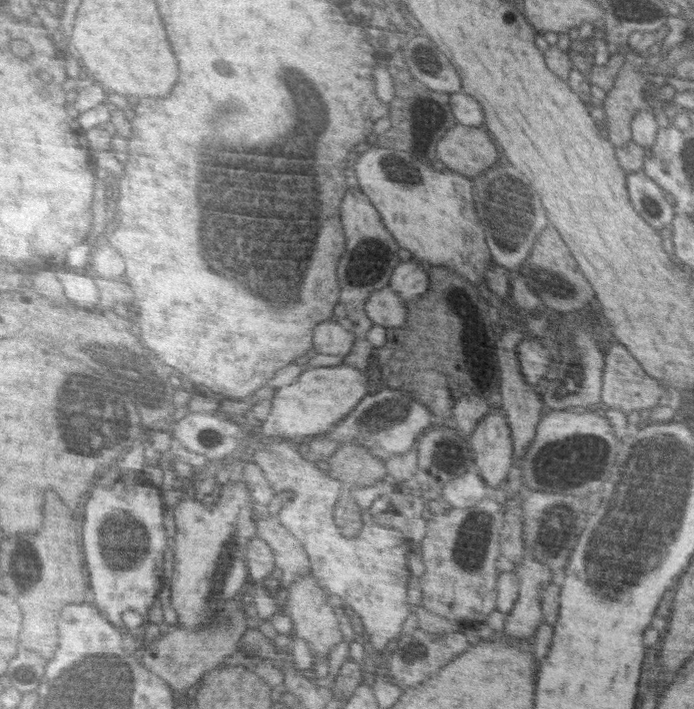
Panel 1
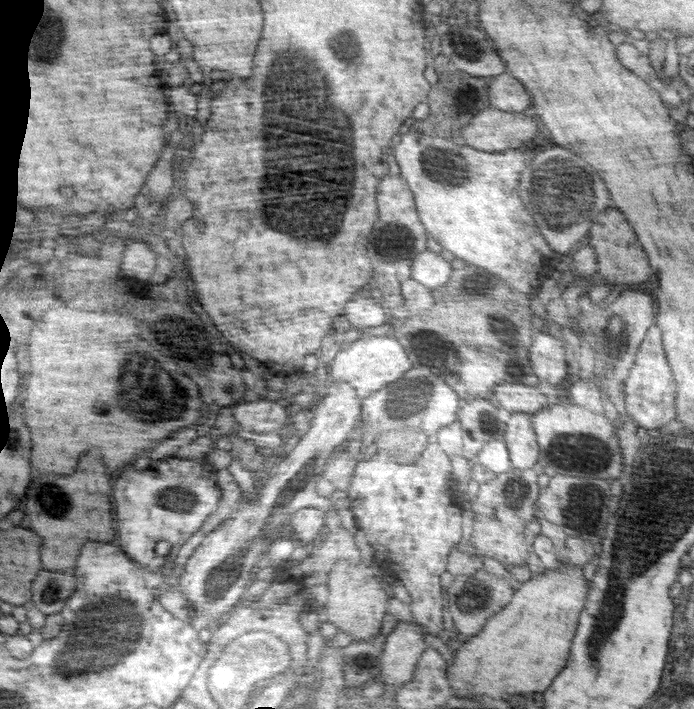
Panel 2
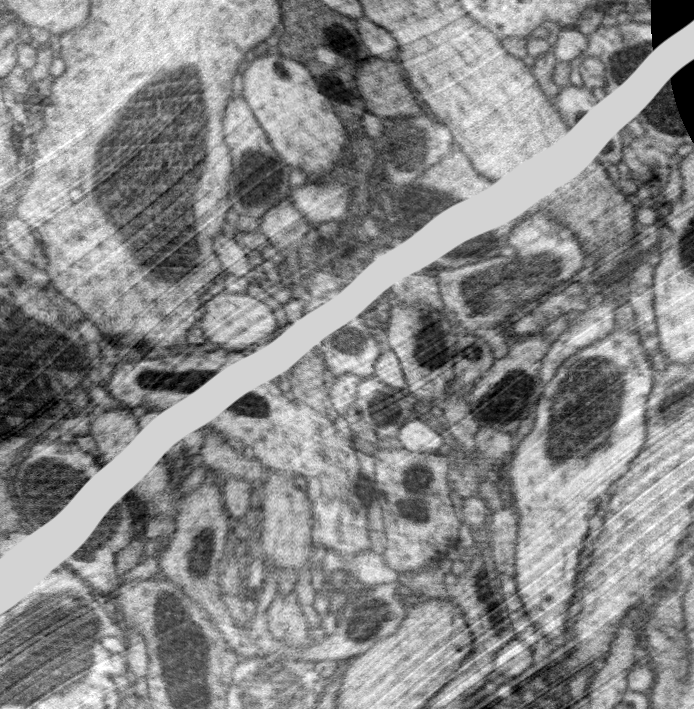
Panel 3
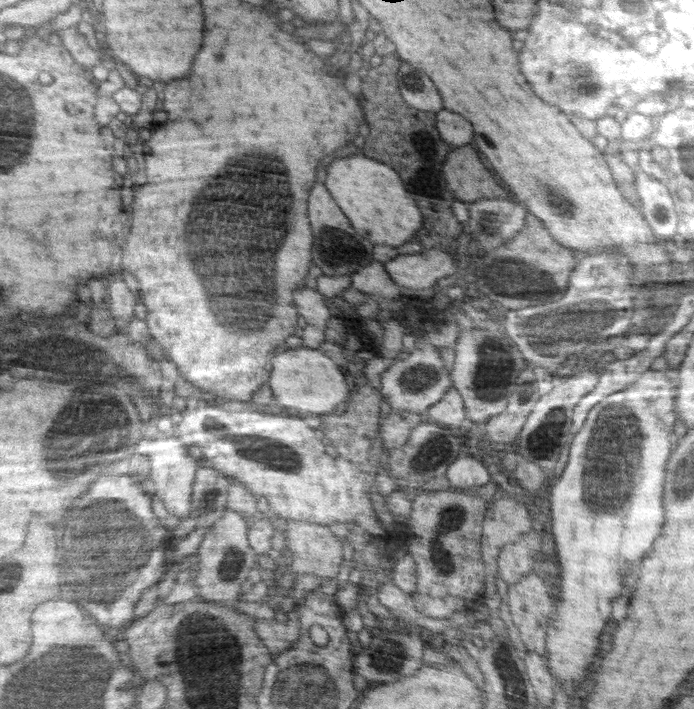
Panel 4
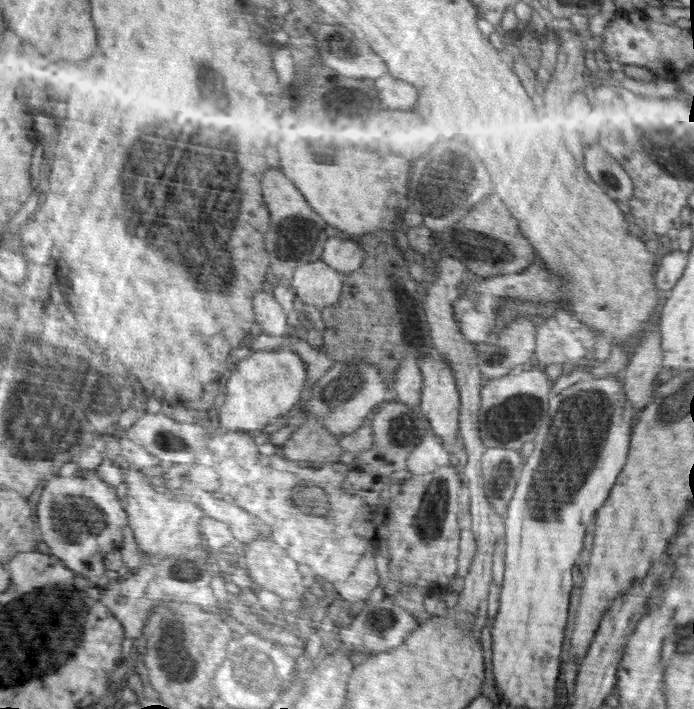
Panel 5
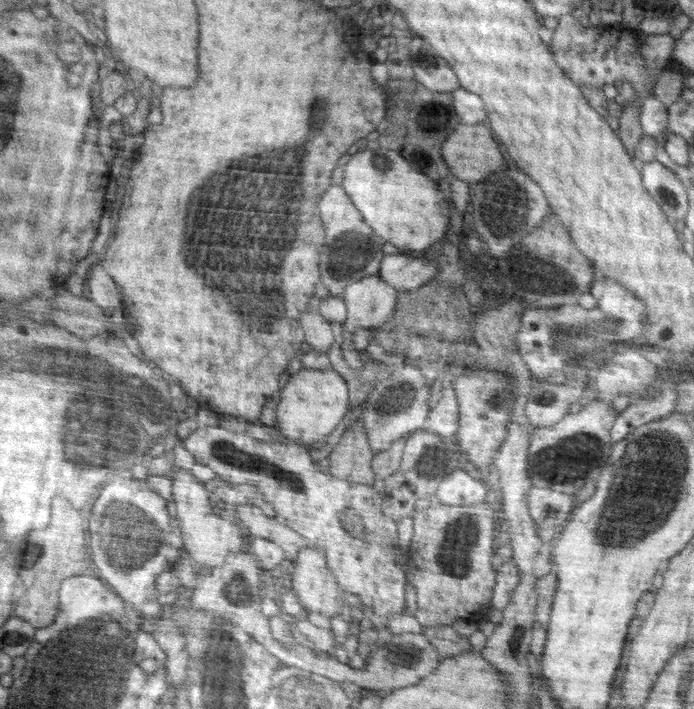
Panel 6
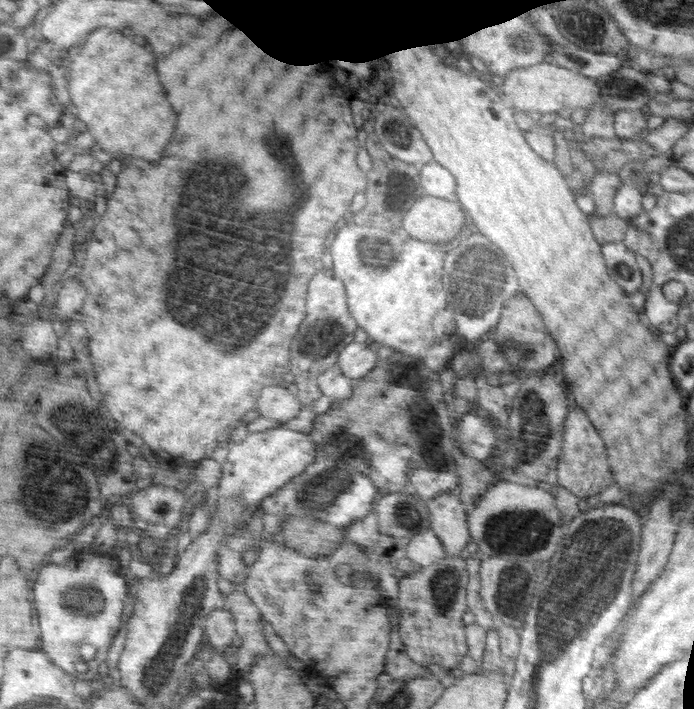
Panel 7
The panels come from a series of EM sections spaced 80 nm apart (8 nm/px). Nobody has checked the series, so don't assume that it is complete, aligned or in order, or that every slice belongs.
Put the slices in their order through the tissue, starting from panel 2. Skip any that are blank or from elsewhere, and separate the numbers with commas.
2, 7, 1, 5, 6, 3, 4

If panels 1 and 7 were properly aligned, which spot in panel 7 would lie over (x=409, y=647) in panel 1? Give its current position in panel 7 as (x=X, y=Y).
(x=388, y=700)

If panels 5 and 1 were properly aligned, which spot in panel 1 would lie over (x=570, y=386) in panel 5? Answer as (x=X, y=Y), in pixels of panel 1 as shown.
(x=639, y=426)

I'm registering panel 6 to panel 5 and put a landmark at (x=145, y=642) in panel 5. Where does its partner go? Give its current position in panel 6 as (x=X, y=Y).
(x=194, y=677)

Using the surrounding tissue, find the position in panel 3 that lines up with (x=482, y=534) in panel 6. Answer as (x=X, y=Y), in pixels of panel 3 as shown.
(x=443, y=478)

